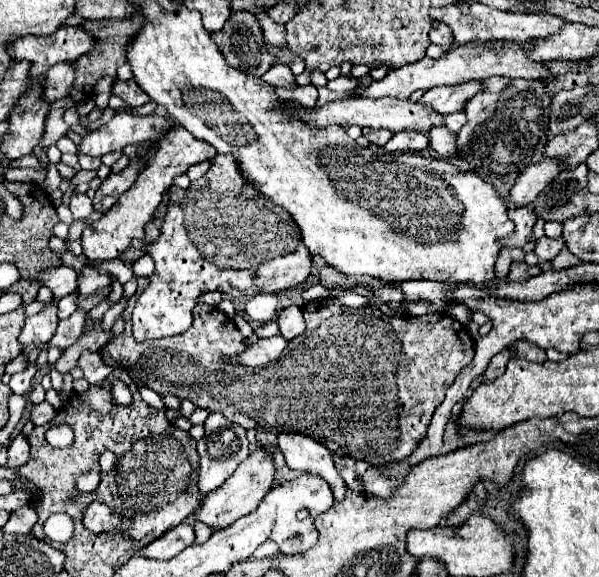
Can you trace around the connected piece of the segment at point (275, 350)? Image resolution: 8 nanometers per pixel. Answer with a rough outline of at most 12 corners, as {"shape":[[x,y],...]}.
{"shape":[[281,334],[251,344],[233,364],[265,366],[277,360],[289,340]]}

